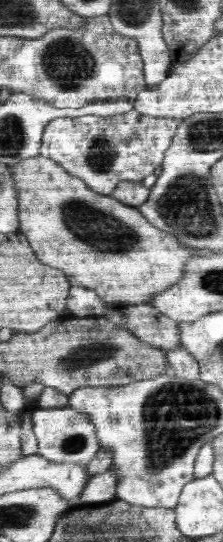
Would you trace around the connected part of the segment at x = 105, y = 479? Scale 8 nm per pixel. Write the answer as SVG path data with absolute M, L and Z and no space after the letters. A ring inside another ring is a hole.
M111 467L102 474L91 476L82 489L82 496L77 502L78 505L80 507L91 507L110 503L116 499L115 484L115 471L112 471Z

